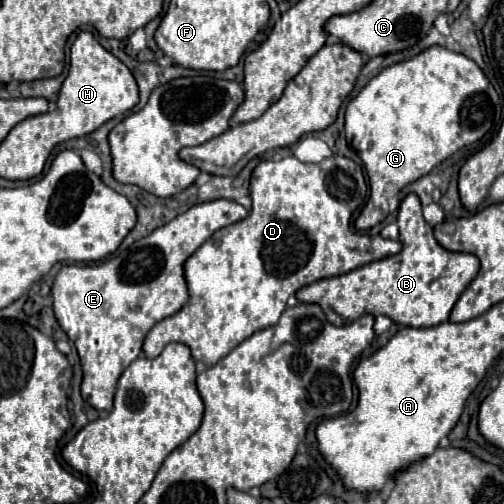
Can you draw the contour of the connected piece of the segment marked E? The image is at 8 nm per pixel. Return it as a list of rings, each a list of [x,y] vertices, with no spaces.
[[[214,199],[206,203],[198,203],[190,207],[186,213],[178,215],[170,223],[154,229],[150,235],[132,243],[124,253],[112,257],[98,265],[64,265],[54,279],[52,299],[54,299],[54,315],[60,327],[66,331],[68,339],[76,345],[84,379],[82,379],[82,397],[98,411],[110,411],[112,399],[116,391],[116,383],[120,373],[140,355],[142,341],[146,333],[164,317],[174,315],[188,301],[188,289],[184,279],[184,261],[218,229],[236,223],[248,215],[236,201]]]

